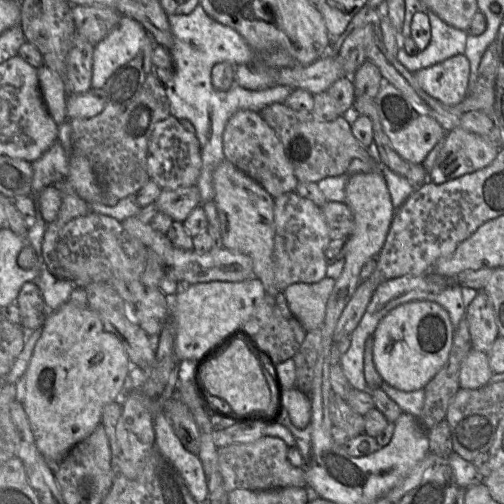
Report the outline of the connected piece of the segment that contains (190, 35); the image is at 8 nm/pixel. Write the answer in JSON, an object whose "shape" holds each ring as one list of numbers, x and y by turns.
{"shape":[[200,3,188,15,167,15,167,18,174,37,170,53,175,64,175,76,171,86,165,91,170,101,170,115,178,120,187,119,195,127,202,157,202,169,196,186,200,191,203,205,214,199,213,173,225,160,223,133,231,116,239,110,259,113,270,104,284,103,293,89,289,86,276,85,253,91,235,83,227,91,216,90,211,80,214,65,220,62,228,62,234,67,243,64,258,65,262,64,262,59,238,32,212,19]]}

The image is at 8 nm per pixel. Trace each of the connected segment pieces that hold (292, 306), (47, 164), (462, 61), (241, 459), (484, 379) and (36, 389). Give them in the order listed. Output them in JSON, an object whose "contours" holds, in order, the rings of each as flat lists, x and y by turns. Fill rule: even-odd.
{"contours":[[[325,277,317,283,295,283,284,290,289,309,302,324,306,332,321,329,326,314,328,298,334,288,336,281]],[[56,141,37,160,31,163,33,169,32,190,38,194,45,187,66,180,68,176,68,156,59,141]],[[464,54,414,73,420,87,445,105,461,103,468,95,470,62]],[[263,436,247,444,232,444,218,449,218,464,224,488,229,493,236,489,250,491,286,487,306,488,304,468,294,467,287,458,287,444,274,436]],[[472,347,461,363,460,388,476,389,482,387,490,383,493,374,486,353]],[[68,301,47,316,41,329,41,337,35,345,25,375,23,379,16,384,17,399,23,403,37,447,51,466,57,466,76,444,86,439,100,425,104,407,111,402,120,401,128,388,131,363,120,340,113,333,105,329,99,315,89,306,82,308]]]}

